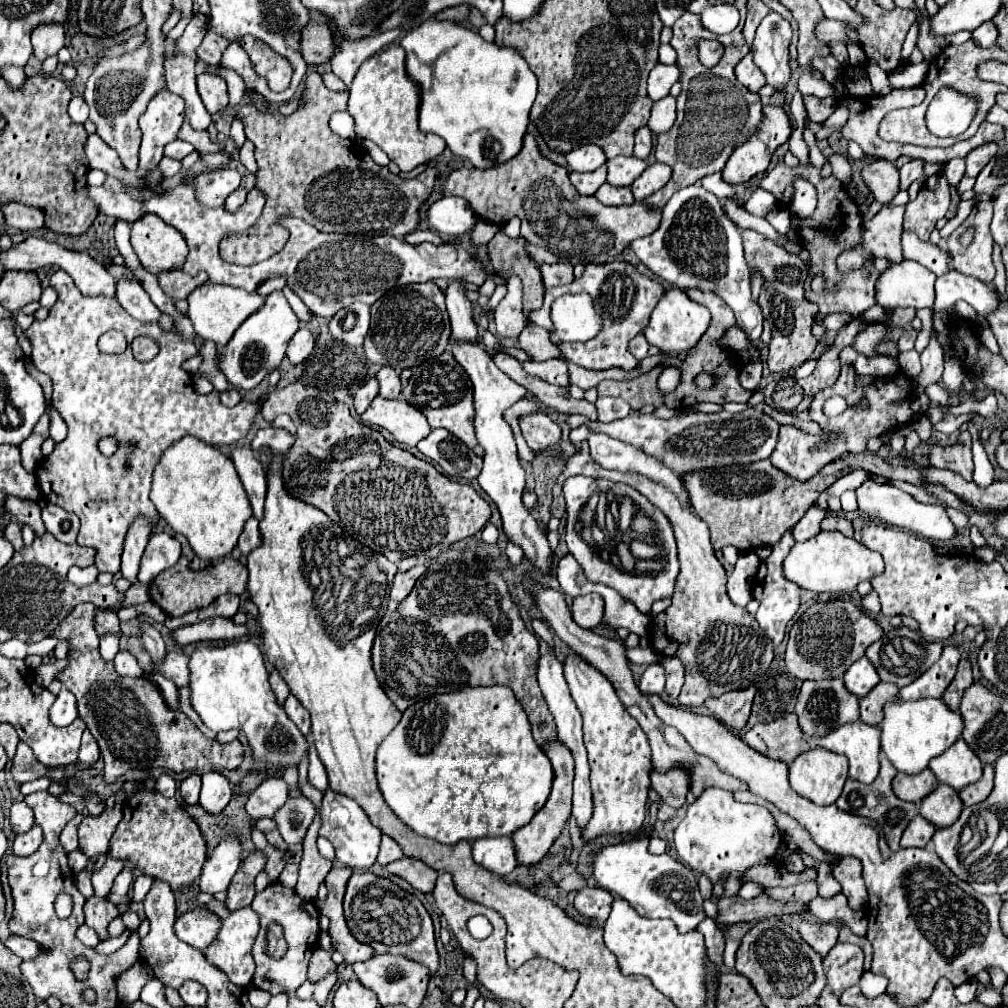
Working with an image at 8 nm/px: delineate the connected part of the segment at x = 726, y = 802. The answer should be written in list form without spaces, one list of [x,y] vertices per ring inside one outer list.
[[[706,789],[698,799],[696,803],[692,803],[686,811],[686,817],[680,821],[680,825],[676,827],[674,831],[674,847],[676,847],[676,853],[680,857],[680,861],[684,865],[688,865],[690,869],[698,871],[698,873],[706,873],[710,877],[712,883],[718,881],[718,877],[722,873],[730,873],[728,881],[724,883],[724,895],[734,895],[738,893],[740,889],[740,879],[738,875],[748,869],[748,867],[754,867],[754,865],[760,865],[760,863],[772,863],[772,857],[768,855],[776,855],[778,849],[780,849],[780,843],[782,843],[782,835],[774,823],[774,817],[770,815],[768,809],[760,807],[760,805],[748,805],[748,803],[738,803],[730,791],[724,791],[724,789]]]

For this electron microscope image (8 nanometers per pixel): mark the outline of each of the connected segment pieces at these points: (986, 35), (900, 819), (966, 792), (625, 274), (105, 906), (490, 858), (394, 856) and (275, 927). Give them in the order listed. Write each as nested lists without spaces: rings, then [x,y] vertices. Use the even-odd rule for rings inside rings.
[[[986,21],[972,31],[972,41],[980,47],[992,47],[996,43],[996,37],[998,37],[998,31],[992,21]]]
[[[882,753],[880,755],[880,773],[876,777],[874,783],[870,785],[864,785],[860,781],[854,781],[854,779],[848,779],[846,785],[844,785],[844,793],[838,797],[836,805],[848,813],[854,813],[854,815],[860,815],[860,817],[868,817],[872,821],[876,821],[876,825],[882,827],[884,831],[884,837],[886,837],[886,843],[890,845],[892,851],[898,851],[900,849],[900,837],[902,837],[902,831],[906,829],[906,825],[914,819],[914,815],[918,813],[916,805],[914,803],[906,803],[906,801],[900,801],[894,793],[892,793],[892,779],[898,771],[894,769],[894,765],[886,759],[886,755]]]
[[[984,765],[984,775],[980,781],[964,787],[960,791],[960,799],[964,805],[976,805],[980,801],[984,801],[990,791],[992,791],[992,779],[994,779],[994,767],[992,765]]]
[[[614,261],[614,263],[604,263],[604,265],[586,265],[584,273],[580,279],[574,279],[570,285],[562,285],[562,287],[550,287],[544,293],[544,303],[540,309],[530,313],[530,323],[536,323],[544,329],[550,329],[552,321],[550,321],[550,303],[566,293],[574,293],[574,291],[586,291],[588,295],[592,295],[594,305],[602,307],[602,321],[604,321],[604,329],[600,331],[600,335],[592,341],[586,343],[562,343],[560,349],[564,353],[564,357],[576,365],[582,365],[584,369],[592,369],[592,371],[604,371],[604,369],[624,369],[630,371],[638,365],[638,361],[632,357],[632,353],[628,351],[628,341],[632,337],[636,337],[638,333],[642,333],[642,329],[648,325],[650,321],[650,313],[654,311],[658,299],[664,295],[664,287],[658,281],[652,281],[648,277],[644,277],[642,273],[638,273],[638,269],[630,263],[622,263],[622,261]]]
[[[96,896],[88,898],[84,905],[85,924],[98,933],[98,937],[104,941],[108,939],[108,923],[118,917],[118,909],[114,903],[100,899]]]
[[[512,837],[478,839],[472,843],[472,853],[478,865],[498,875],[508,875],[518,865],[516,847],[514,847]]]
[[[382,835],[380,853],[378,853],[378,863],[380,863],[382,867],[386,867],[388,863],[398,861],[398,859],[402,859],[402,857],[404,857],[404,853],[402,853],[400,845],[398,845],[394,839],[390,839],[388,835]]]
[[[270,923],[268,925],[268,931],[266,931],[266,953],[274,959],[280,959],[284,957],[288,945],[286,945],[286,939],[284,939],[284,933],[282,933],[282,927],[278,923]]]

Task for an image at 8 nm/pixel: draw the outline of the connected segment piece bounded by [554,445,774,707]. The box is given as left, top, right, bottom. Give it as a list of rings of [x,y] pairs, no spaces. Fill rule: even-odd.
[[[586,445],[576,451],[564,471],[558,475],[554,485],[554,495],[562,493],[562,485],[568,477],[586,475],[586,477],[604,477],[610,481],[626,483],[640,491],[644,497],[650,499],[652,505],[662,509],[670,519],[676,541],[678,541],[678,557],[680,557],[680,573],[676,577],[672,605],[652,617],[650,627],[650,643],[658,655],[678,657],[686,669],[686,679],[682,693],[678,695],[678,703],[682,707],[700,707],[710,697],[720,697],[728,691],[740,691],[756,683],[772,663],[774,645],[762,633],[754,615],[746,609],[736,607],[726,595],[726,573],[722,563],[716,559],[714,549],[710,545],[710,531],[708,525],[690,509],[682,509],[678,499],[662,485],[642,477],[640,473],[618,473],[602,469],[588,453]]]

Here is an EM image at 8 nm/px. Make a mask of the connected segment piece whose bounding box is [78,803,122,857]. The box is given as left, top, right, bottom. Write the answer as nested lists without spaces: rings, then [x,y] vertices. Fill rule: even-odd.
[[[116,803],[110,811],[102,813],[100,817],[84,817],[78,827],[80,847],[86,857],[94,857],[98,853],[106,853],[110,845],[110,837],[114,829],[122,821],[122,803]]]

